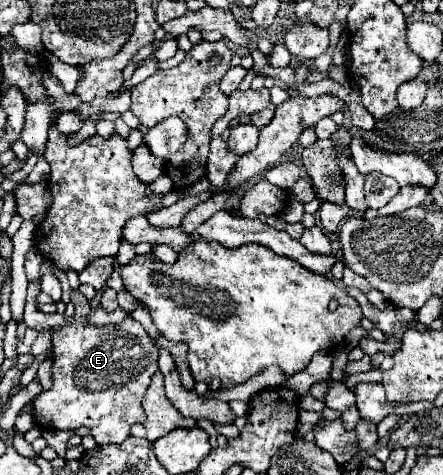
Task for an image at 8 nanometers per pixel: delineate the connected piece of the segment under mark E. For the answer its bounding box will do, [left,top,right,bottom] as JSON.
[34,291,158,445]

